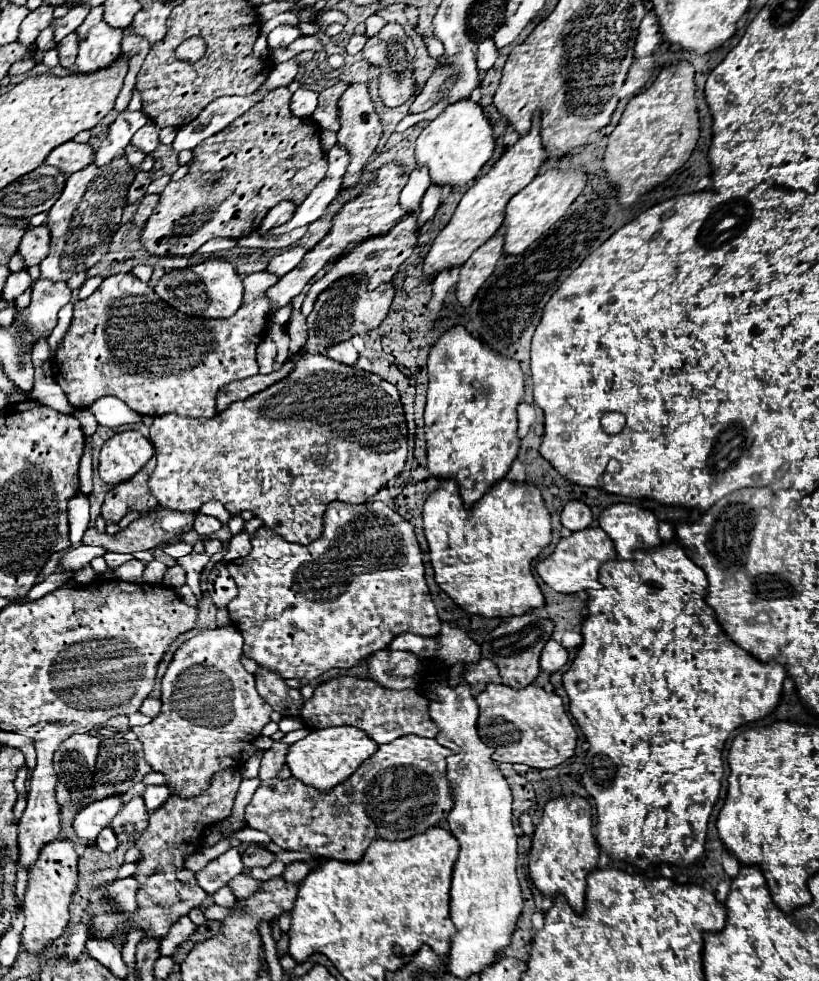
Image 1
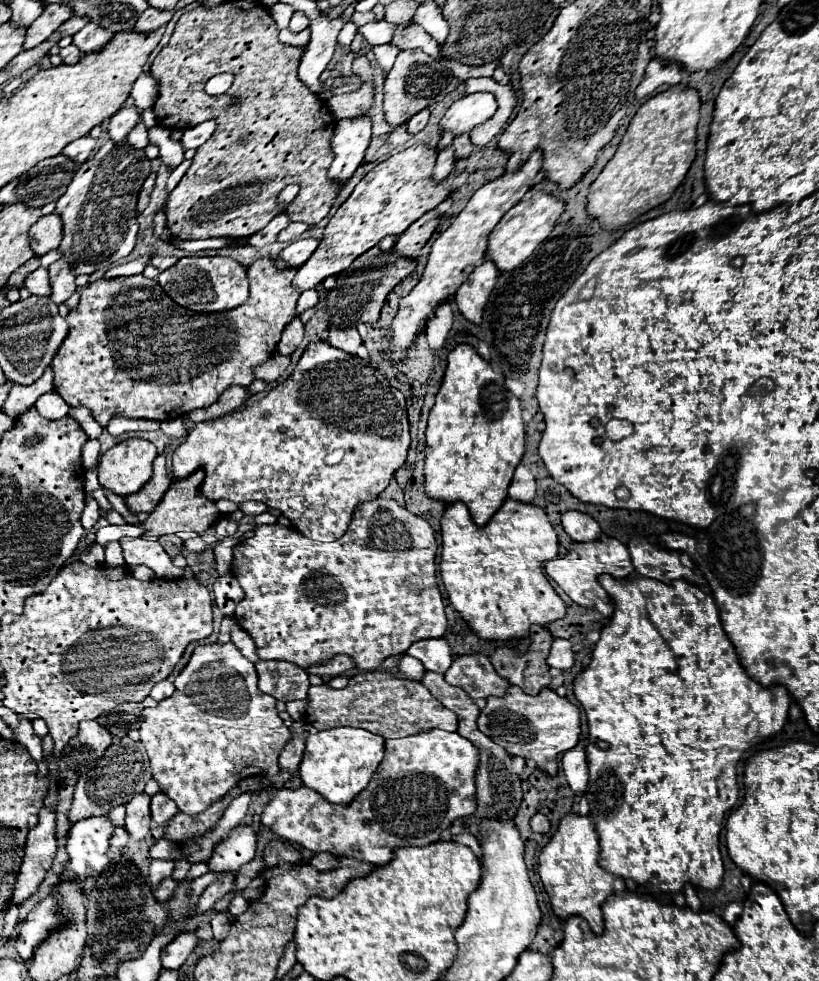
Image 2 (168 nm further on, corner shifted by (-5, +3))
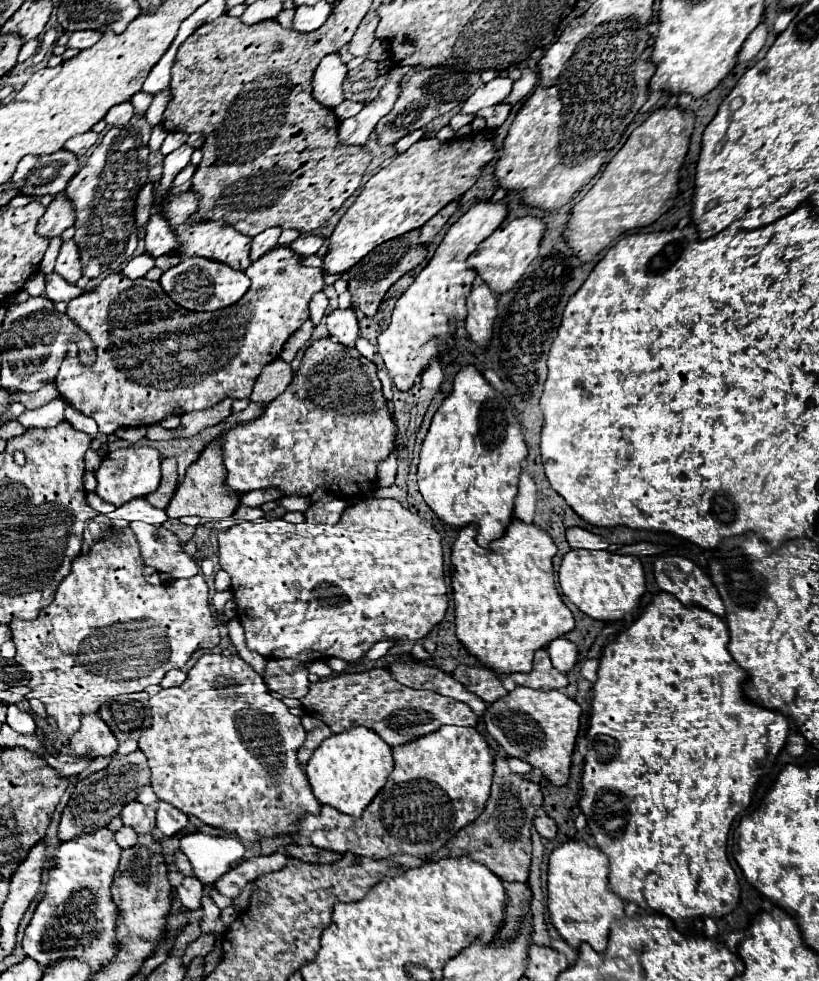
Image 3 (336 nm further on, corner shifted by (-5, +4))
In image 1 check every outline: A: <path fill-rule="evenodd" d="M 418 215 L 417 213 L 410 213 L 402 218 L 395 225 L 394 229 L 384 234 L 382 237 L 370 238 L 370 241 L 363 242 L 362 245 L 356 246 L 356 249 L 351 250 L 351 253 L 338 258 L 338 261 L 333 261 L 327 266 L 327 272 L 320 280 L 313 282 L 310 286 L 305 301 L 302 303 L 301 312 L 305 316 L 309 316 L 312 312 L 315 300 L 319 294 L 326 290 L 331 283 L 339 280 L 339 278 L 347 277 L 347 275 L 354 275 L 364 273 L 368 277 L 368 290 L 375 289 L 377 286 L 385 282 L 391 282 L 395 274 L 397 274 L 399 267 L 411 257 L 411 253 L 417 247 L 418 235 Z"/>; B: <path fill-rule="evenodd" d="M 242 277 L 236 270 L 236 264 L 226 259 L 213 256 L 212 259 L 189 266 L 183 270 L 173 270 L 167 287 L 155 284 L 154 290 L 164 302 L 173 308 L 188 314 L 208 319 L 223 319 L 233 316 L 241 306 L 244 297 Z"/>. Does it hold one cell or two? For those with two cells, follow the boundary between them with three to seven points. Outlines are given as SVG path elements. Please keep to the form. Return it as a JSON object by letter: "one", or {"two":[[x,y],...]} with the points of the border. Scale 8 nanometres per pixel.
{"A":"one","B":"one"}

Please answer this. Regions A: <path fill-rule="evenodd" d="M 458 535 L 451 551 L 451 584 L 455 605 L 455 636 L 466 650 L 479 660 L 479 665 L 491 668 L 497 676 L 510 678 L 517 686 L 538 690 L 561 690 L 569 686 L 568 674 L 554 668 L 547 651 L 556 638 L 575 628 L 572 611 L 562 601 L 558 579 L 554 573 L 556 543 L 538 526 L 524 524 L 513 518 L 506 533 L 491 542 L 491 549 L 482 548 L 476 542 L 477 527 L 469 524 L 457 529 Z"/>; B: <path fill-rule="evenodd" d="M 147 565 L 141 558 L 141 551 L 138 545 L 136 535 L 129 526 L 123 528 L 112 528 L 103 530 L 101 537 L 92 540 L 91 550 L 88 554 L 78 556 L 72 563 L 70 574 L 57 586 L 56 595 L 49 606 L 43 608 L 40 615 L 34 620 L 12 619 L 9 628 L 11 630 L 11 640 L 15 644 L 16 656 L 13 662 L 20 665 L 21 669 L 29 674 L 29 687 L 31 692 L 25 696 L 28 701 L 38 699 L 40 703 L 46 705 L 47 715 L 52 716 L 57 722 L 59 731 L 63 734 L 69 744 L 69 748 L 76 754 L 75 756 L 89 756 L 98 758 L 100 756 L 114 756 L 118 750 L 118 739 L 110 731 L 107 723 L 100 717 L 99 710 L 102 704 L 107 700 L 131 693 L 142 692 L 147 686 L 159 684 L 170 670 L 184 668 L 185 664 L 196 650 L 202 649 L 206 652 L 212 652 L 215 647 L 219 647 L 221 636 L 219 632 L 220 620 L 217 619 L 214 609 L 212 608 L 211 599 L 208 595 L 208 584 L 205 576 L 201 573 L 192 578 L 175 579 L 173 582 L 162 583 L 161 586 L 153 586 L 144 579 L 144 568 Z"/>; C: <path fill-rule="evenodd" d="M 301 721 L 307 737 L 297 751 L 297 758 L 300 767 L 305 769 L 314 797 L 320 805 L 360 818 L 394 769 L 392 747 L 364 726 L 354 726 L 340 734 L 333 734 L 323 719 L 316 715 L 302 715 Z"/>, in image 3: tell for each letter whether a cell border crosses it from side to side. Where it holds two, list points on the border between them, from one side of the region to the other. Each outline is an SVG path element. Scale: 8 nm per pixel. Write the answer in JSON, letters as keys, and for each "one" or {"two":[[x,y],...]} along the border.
{"A":{"two":[[546,648],[540,648],[533,655],[530,671],[526,673],[507,673],[500,676]]},"B":{"two":[[98,713],[83,714],[79,719],[80,725],[67,741]]},"C":{"two":[[332,735],[329,735],[313,751],[304,766],[305,768]]}}

